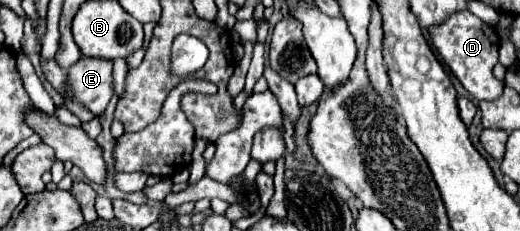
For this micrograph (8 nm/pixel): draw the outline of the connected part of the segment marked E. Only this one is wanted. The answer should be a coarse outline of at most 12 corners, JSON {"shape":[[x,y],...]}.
{"shape":[[80,57],[68,93],[102,115],[114,95],[112,61]]}

